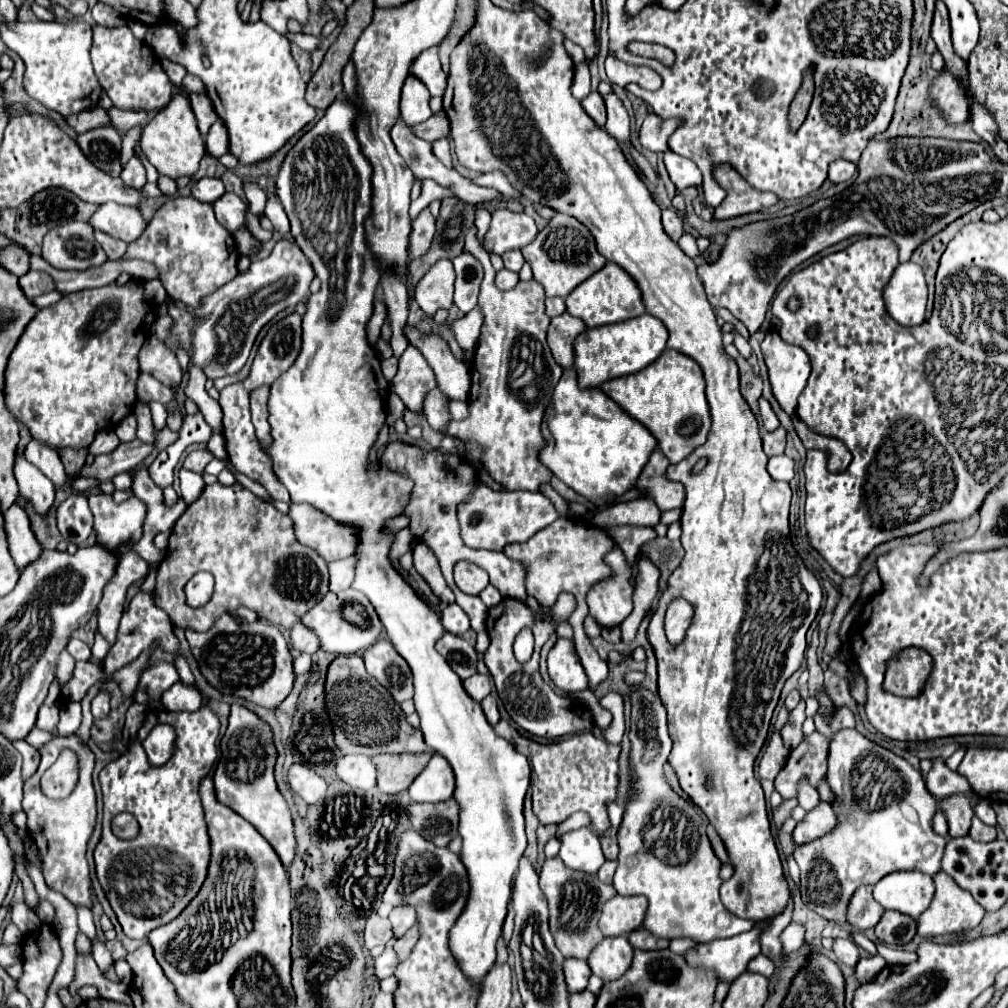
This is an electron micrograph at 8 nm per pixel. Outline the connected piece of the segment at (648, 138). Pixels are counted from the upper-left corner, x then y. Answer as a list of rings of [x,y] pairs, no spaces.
[[[648,114],[640,128],[640,144],[652,152],[668,150],[668,136],[681,124],[679,118],[660,120],[656,114]]]

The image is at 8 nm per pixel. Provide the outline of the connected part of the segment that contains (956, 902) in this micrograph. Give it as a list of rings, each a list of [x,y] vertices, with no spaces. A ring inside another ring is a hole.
[[[938,872],[934,876],[936,894],[930,904],[930,908],[918,918],[918,934],[924,938],[940,936],[940,934],[954,934],[954,932],[966,932],[976,928],[984,918],[984,908],[972,898],[970,892],[962,890],[946,872]]]

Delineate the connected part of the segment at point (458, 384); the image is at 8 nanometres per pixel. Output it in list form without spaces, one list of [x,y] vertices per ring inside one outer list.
[[[404,326],[404,334],[410,340],[410,344],[416,346],[432,366],[438,380],[438,388],[450,400],[466,400],[470,390],[468,364],[456,360],[448,344],[438,334],[422,334],[414,326]]]

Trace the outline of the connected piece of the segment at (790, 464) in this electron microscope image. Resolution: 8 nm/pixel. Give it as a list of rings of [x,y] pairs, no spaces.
[[[786,454],[772,456],[768,462],[768,472],[774,480],[786,480],[790,482],[794,478],[794,460],[788,458]]]

